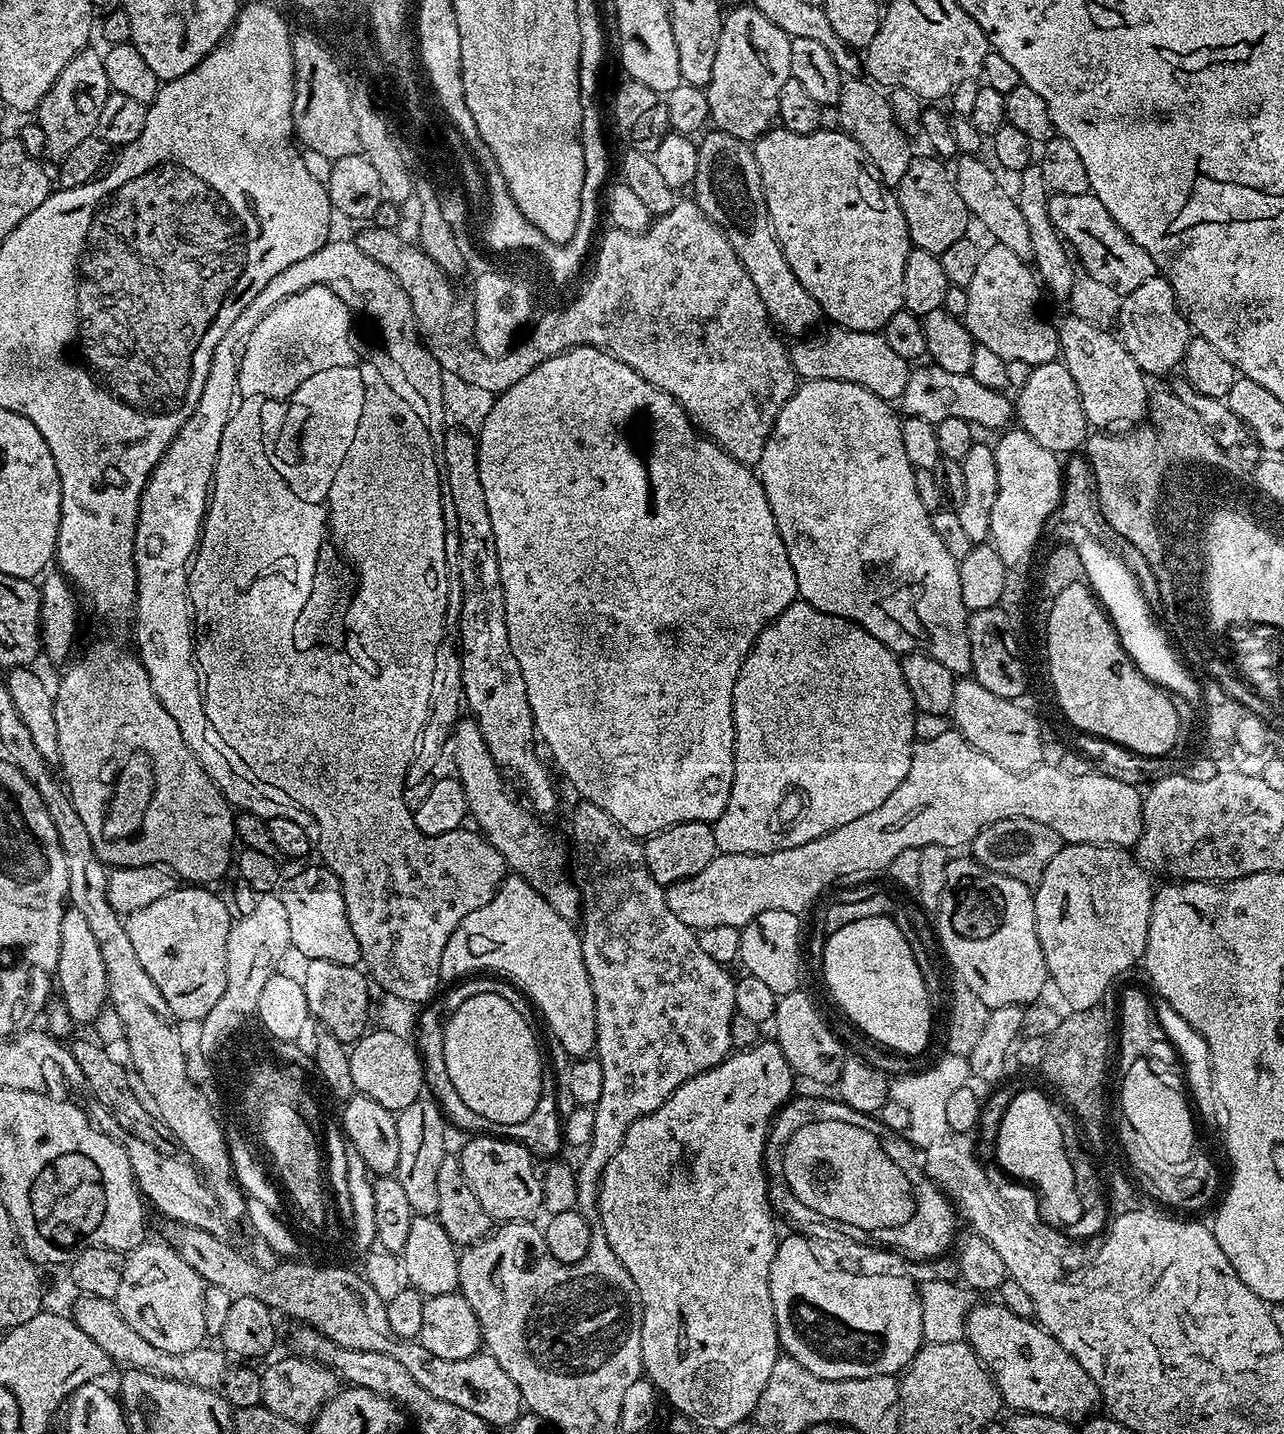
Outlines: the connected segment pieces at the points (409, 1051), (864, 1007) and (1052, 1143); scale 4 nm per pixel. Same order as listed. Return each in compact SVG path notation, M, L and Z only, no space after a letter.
M369 1031L351 1045L348 1053L350 1075L357 1093L374 1098L374 1102L398 1114L406 1106L421 1099L426 1088L424 1066L420 1062L416 1045L411 1039L403 1040L388 1031L377 1031Z
M871 916L870 918L858 918L858 922L850 922L850 926L842 926L842 930L834 930L827 933L828 941L824 944L824 980L828 983L828 992L836 999L836 1004L869 1036L872 1040L877 1040L880 1044L885 1044L888 1048L893 1048L896 1052L920 1052L928 1044L928 1035L932 1032L932 1008L930 997L926 990L924 981L924 971L914 962L914 954L910 950L910 942L902 938L902 930L892 921L891 916Z
M1021 1090L1002 1118L994 1160L1008 1176L1034 1189L1039 1196L1040 1216L1050 1227L1071 1230L1085 1214L1082 1202L1078 1202L1078 1186L1074 1186L1074 1170L1066 1158L1060 1125L1057 1109L1042 1093Z

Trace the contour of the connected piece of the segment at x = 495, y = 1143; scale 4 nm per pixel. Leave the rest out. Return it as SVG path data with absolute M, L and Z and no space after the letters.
M473 1135L464 1144L464 1149L458 1152L460 1165L464 1171L464 1177L472 1184L474 1194L478 1194L478 1202L482 1202L482 1210L496 1222L528 1222L532 1215L541 1211L544 1202L544 1186L538 1175L538 1168L532 1165L533 1153L529 1152L522 1144L516 1144L513 1140L498 1140L494 1136Z

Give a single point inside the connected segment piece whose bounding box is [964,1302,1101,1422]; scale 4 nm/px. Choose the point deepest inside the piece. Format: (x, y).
(1033, 1373)

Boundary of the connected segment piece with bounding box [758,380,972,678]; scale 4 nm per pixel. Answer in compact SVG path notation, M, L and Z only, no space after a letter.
M806 380L797 387L795 394L782 406L778 418L774 422L772 432L768 435L766 446L762 450L762 458L758 465L760 484L766 490L766 498L770 502L770 510L774 514L774 522L778 526L778 534L782 534L782 542L786 546L786 554L790 554L790 566L794 566L796 590L799 599L810 606L822 610L826 614L841 616L852 620L866 634L874 634L878 642L882 642L891 652L903 654L923 649L929 656L938 658L942 666L946 666L957 678L964 678L972 671L970 658L970 638L968 637L967 606L962 602L962 586L958 582L958 561L942 546L942 538L934 534L932 518L918 499L918 490L914 490L914 474L916 469L910 466L910 458L906 458L906 450L902 450L901 417L896 416L897 409L878 394L858 386L854 382L838 382L837 380Z

